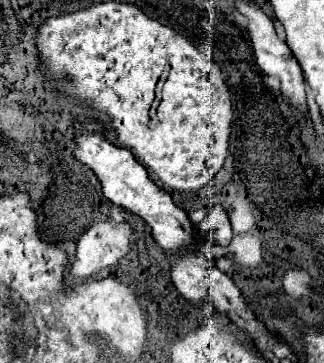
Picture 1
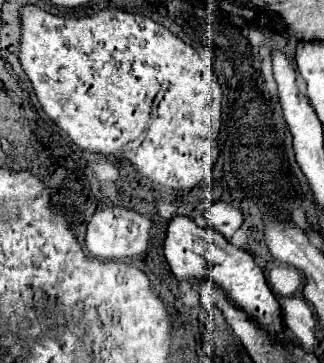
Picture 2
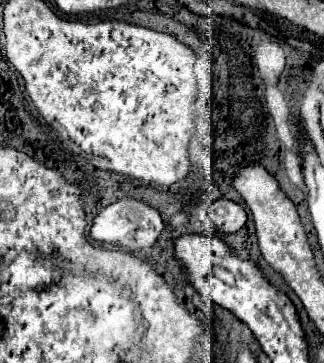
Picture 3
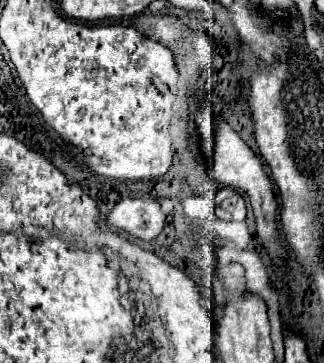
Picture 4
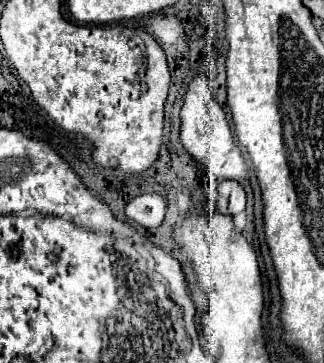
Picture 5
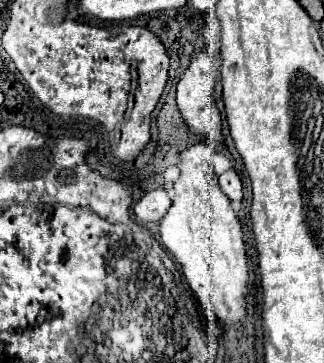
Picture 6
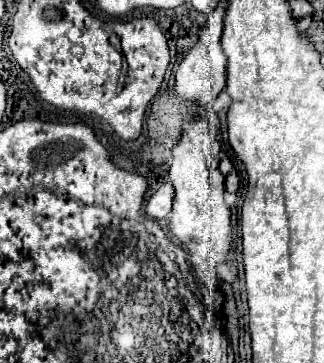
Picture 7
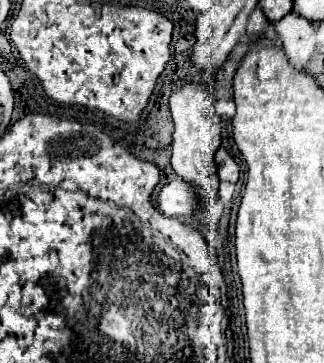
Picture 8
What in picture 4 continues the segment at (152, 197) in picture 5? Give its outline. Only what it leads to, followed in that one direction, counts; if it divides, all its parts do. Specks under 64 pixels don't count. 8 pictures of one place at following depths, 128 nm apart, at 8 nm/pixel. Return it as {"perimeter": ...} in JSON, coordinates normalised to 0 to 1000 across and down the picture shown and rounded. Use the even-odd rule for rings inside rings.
{"perimeter":[[[389,545],[333,590],[333,617],[346,628],[377,628],[432,661],[481,656],[500,639],[506,606],[512,595],[494,579],[494,562],[438,545]]]}

